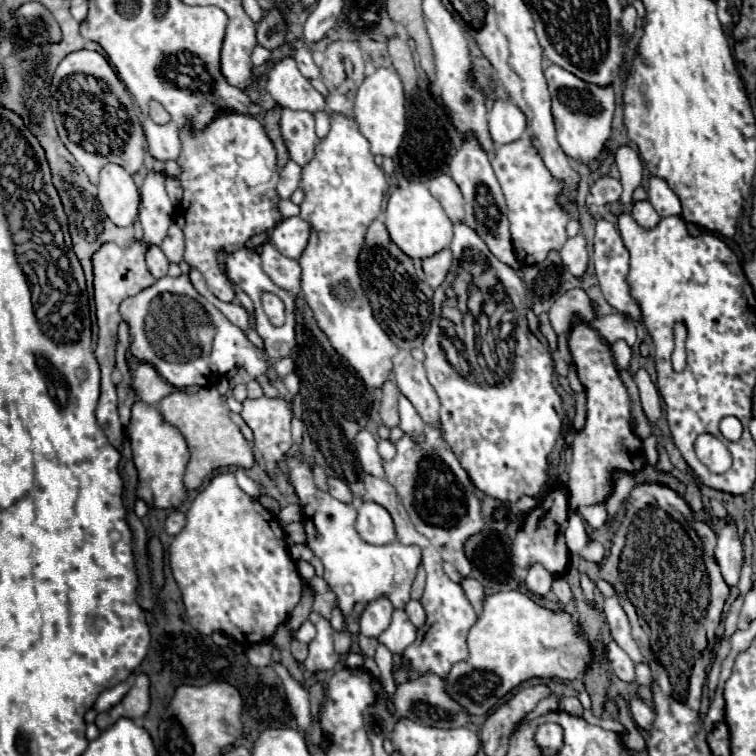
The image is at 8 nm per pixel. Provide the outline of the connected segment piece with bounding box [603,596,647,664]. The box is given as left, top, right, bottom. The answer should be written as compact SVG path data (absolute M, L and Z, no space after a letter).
M617 596L605 598L603 612L605 612L605 618L607 618L607 624L609 624L609 630L611 630L613 640L629 654L629 658L631 658L633 662L645 662L645 664L647 664L647 660L643 658L637 642L635 642L633 636L631 636L631 626L629 626L627 614L625 614L623 608L621 608L619 598L617 598Z

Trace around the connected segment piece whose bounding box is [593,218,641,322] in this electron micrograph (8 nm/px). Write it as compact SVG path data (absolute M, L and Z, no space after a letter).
M603 218L597 220L597 232L595 232L595 242L593 242L593 262L595 262L595 274L597 274L597 280L599 280L599 286L603 290L605 300L615 310L623 310L621 314L629 316L631 320L641 322L641 308L639 308L637 300L631 296L631 288L627 284L627 272L629 272L627 248L621 242L617 226L607 222L607 220L603 220Z

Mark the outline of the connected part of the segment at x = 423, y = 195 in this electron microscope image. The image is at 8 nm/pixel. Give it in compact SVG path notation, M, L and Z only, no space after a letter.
M411 182L405 188L397 188L387 202L385 210L385 226L391 240L409 256L425 260L451 244L453 224L443 212L439 200L429 192L429 188L421 182Z

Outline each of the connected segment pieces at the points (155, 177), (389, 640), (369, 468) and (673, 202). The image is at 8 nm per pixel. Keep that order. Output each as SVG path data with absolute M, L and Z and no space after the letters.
M147 172L141 188L141 206L145 210L145 236L147 242L161 244L167 236L167 228L175 222L173 204L165 192L165 178L157 172Z
M395 610L391 626L379 636L379 642L385 644L393 654L403 654L403 650L415 642L417 628L409 622L405 610Z
M361 430L357 434L357 460L361 462L363 472L377 476L377 478L385 478L383 458L377 452L377 440L367 430Z
M651 178L649 180L649 202L657 210L659 216L679 216L681 214L681 202L675 196L675 192L663 182L661 178Z

